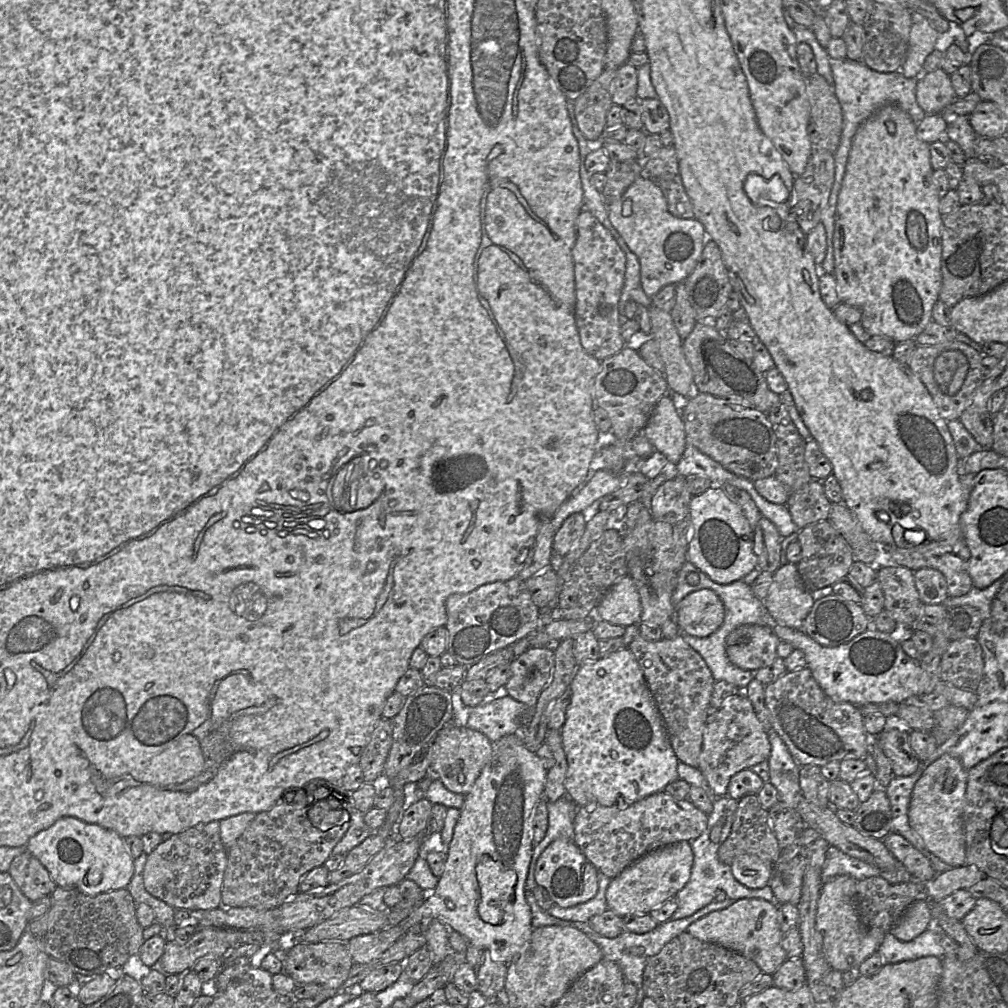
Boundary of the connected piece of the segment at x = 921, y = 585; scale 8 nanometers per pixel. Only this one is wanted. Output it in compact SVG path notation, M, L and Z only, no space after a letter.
M934 568L914 571L915 586L922 604L942 604L948 597L945 576Z

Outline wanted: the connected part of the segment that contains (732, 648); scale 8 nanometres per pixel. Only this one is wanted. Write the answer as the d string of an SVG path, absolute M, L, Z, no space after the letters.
M741 625L727 636L725 649L734 665L744 670L756 671L770 665L778 657L779 641L769 626Z

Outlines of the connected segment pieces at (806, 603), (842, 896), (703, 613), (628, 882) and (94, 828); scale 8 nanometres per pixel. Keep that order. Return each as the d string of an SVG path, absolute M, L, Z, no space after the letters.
M788 562L773 574L764 605L776 623L801 629L814 601L799 575L797 565Z
M849 875L835 876L823 883L818 899L816 931L821 937L821 947L826 961L832 970L839 970L840 972L857 970L863 961L878 952L886 935L886 932L880 928L869 929L862 924L856 907L857 883L858 881Z
M700 589L686 595L675 607L675 621L680 631L695 637L708 637L722 624L725 608L711 589Z
M688 841L666 845L646 853L611 880L606 891L608 909L621 917L650 913L686 885L693 862L694 854Z
M64 817L29 838L26 849L63 888L77 889L89 896L124 889L134 875L134 859L124 847L123 837L96 823Z

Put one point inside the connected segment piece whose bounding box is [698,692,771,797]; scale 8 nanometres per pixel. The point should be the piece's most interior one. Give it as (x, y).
(735, 740)

